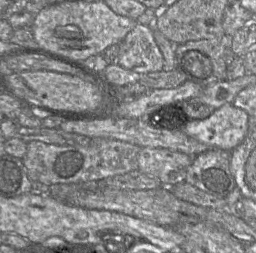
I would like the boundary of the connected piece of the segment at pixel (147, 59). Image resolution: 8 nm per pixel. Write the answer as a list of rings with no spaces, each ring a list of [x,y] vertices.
[[[137,23],[122,40],[117,63],[140,74],[164,69],[164,59],[153,37],[153,26]]]

